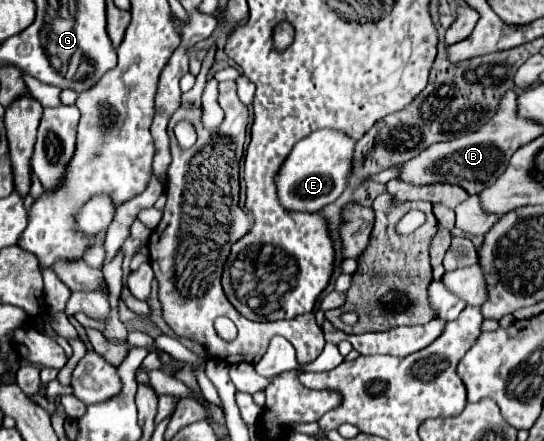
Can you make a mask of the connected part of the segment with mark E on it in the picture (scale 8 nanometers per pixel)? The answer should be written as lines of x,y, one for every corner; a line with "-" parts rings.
318,129
298,141
276,173
278,201
282,203
282,207
286,207
288,211
316,213
324,205
338,199
346,187
346,177
350,173
352,149
354,141
332,129

